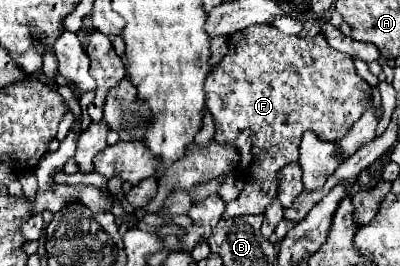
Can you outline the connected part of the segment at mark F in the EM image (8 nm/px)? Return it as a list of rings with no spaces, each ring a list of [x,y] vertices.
[[[251,25],[235,35],[229,35],[229,51],[207,75],[205,93],[207,109],[215,119],[215,139],[221,145],[235,145],[239,153],[239,163],[235,173],[243,177],[243,189],[237,199],[227,201],[227,211],[223,219],[233,219],[239,215],[263,215],[271,201],[275,201],[279,171],[287,163],[299,161],[299,139],[305,131],[313,131],[319,139],[339,141],[351,129],[365,109],[373,105],[369,83],[361,79],[353,67],[353,59],[347,53],[335,51],[325,35],[299,37],[285,35],[273,25]]]

